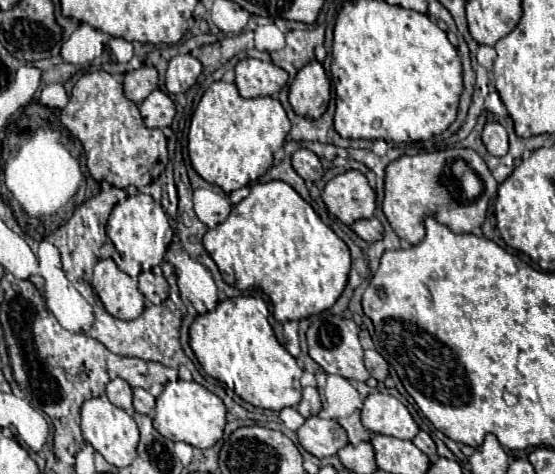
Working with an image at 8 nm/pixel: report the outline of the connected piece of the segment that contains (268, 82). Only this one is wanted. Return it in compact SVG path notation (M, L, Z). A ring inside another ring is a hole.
M242 59L234 67L236 87L242 97L264 97L278 95L278 91L286 85L288 73L274 63L264 63L260 59Z

